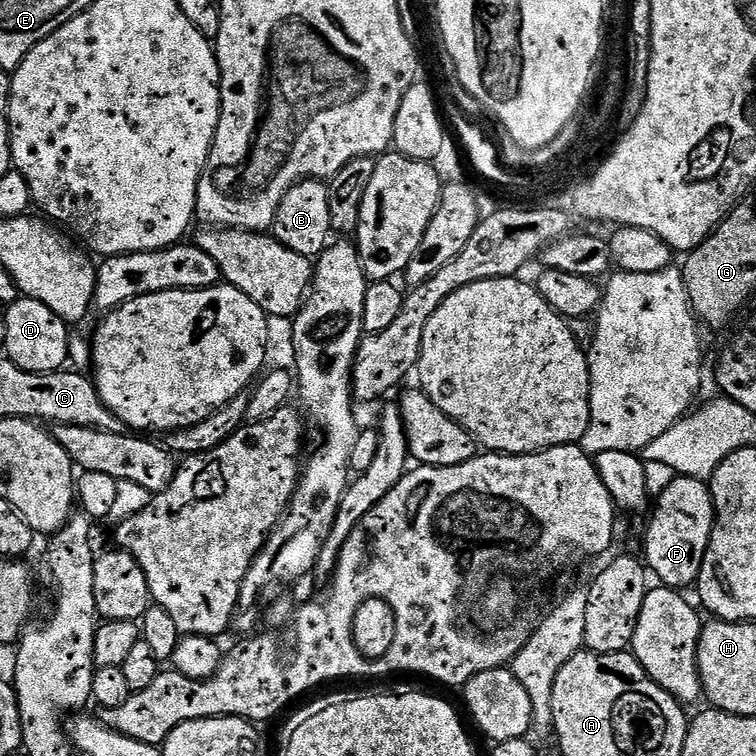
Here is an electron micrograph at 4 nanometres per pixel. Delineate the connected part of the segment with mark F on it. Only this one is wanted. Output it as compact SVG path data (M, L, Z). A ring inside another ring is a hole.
M677 475L671 479L656 500L648 533L644 536L643 559L651 575L655 579L657 576L663 587L688 590L684 588L691 584L693 587L700 579L702 562L712 537L712 523L716 520L716 507L712 505L712 489L705 481Z

